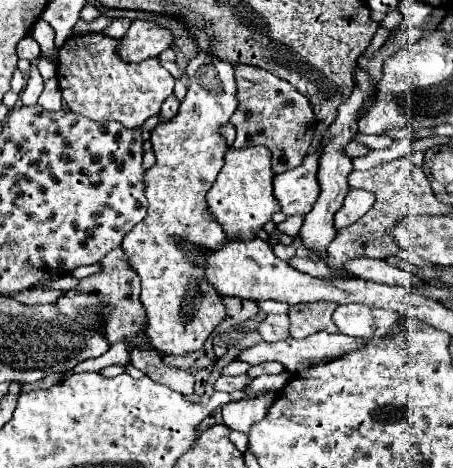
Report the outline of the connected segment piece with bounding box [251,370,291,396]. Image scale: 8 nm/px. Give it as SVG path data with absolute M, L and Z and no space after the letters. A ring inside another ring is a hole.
M285 370L281 374L277 374L277 376L261 376L261 378L253 380L251 394L255 396L259 390L281 390L289 382L289 378L291 378L291 374L285 372Z

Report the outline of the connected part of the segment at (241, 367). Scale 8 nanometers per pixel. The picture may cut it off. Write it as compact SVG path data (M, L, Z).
M235 360L223 368L222 375L237 376L245 374L250 367L246 362Z

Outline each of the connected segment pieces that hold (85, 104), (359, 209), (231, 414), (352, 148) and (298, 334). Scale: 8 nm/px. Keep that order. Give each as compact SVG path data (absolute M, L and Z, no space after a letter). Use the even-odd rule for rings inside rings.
M103 32L73 36L59 52L57 82L71 112L95 122L115 120L127 128L139 128L147 118L159 114L165 98L173 94L175 80L157 58L141 64L123 62L115 52L117 44L117 38L109 38Z
M351 190L343 202L343 208L335 214L335 228L341 230L357 222L363 214L371 210L373 202L375 202L375 194L367 190Z
M265 394L257 398L245 398L235 404L223 406L223 422L237 432L249 432L249 428L267 414L267 408L273 404L275 394Z
M349 142L345 148L343 148L343 154L349 156L349 158L357 158L357 156L365 156L369 152L367 146L359 144L359 142Z
M303 302L289 306L289 338L307 338L319 330L331 334L339 332L331 320L335 308L337 304L331 302Z

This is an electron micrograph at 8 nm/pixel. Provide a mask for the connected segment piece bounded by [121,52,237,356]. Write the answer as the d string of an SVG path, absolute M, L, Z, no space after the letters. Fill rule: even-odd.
M199 52L187 66L187 76L191 78L189 90L179 104L179 110L173 118L165 120L159 116L159 124L151 130L151 142L157 156L157 164L147 170L147 200L149 210L147 218L139 222L125 238L123 238L123 252L127 256L127 264L135 268L137 276L141 278L141 304L147 312L147 328L143 334L151 340L149 346L155 348L161 356L183 356L187 352L195 352L203 348L205 340L211 332L225 320L225 306L221 294L213 288L213 284L205 278L205 268L191 260L191 252L211 252L219 250L225 244L225 232L221 224L211 216L207 208L207 192L211 190L219 170L223 168L223 156L227 152L227 142L219 134L219 130L229 122L237 108L237 86L233 66L229 62L221 62L207 52ZM177 242L185 242L185 248L179 248Z

